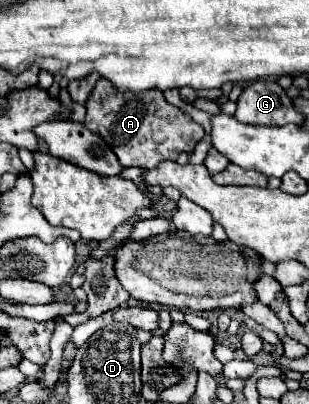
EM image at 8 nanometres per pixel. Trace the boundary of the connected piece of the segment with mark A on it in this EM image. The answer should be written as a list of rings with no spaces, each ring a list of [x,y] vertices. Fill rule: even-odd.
[[[98,79],[86,103],[86,127],[98,133],[116,153],[122,167],[152,169],[164,159],[178,159],[182,151],[194,151],[196,143],[204,137],[204,129],[194,123],[178,107],[170,105],[162,91],[122,93],[108,79]]]

